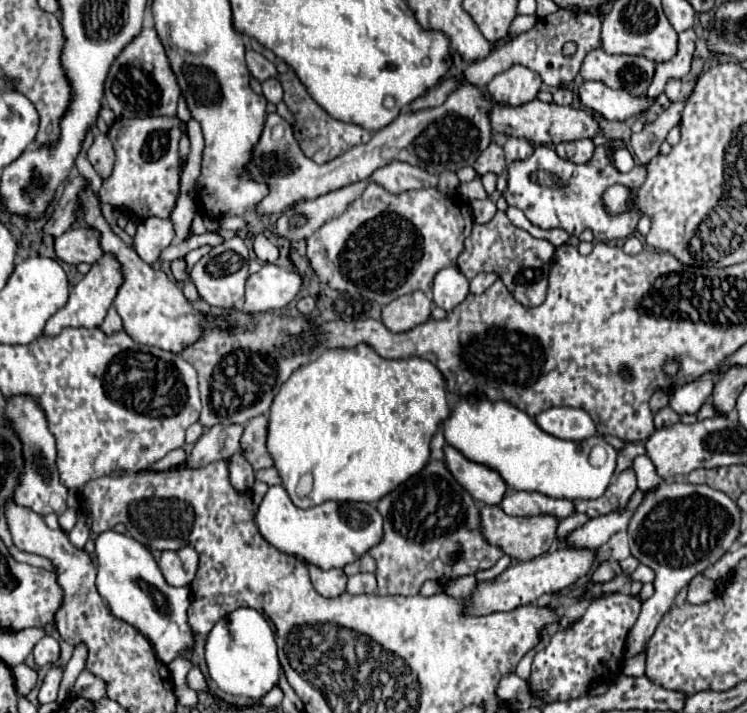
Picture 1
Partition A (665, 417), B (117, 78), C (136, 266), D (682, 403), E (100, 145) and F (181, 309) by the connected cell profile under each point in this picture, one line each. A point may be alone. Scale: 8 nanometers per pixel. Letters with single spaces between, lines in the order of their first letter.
A
B
C F
D
E

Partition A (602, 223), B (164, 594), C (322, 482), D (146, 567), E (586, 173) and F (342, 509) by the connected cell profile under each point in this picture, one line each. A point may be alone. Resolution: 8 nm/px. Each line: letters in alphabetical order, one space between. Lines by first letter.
A E
B D
C
F

